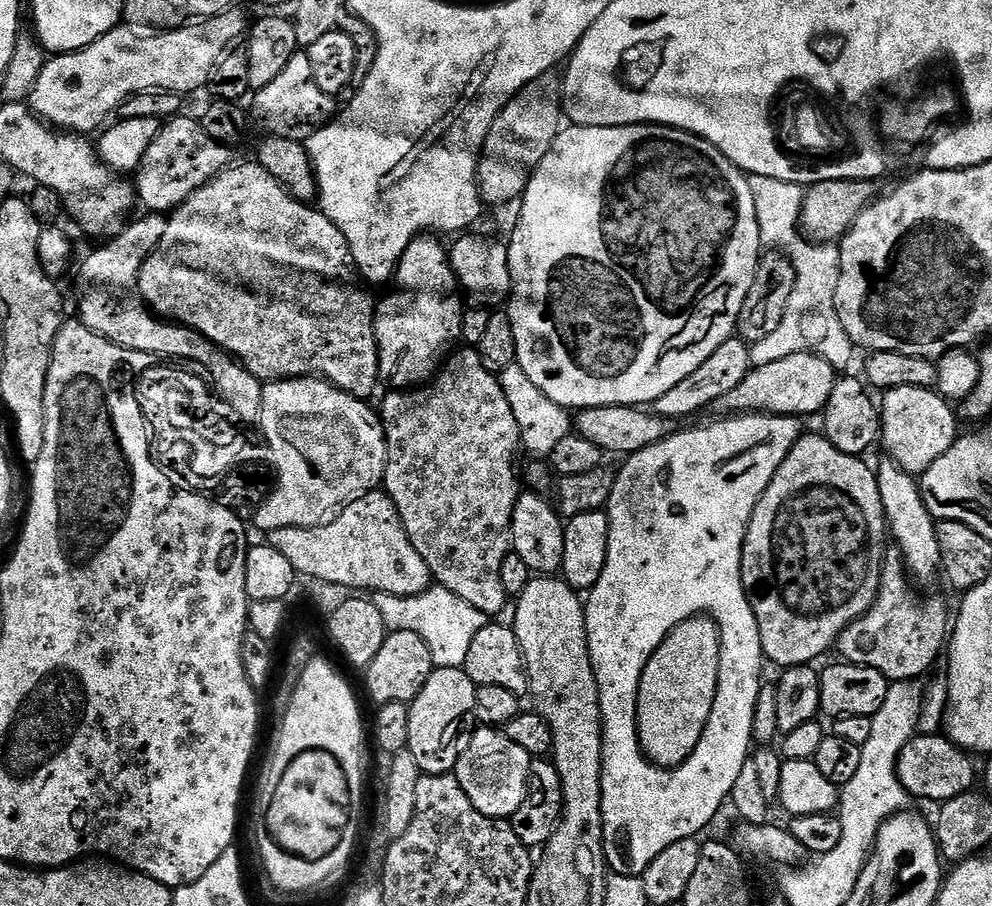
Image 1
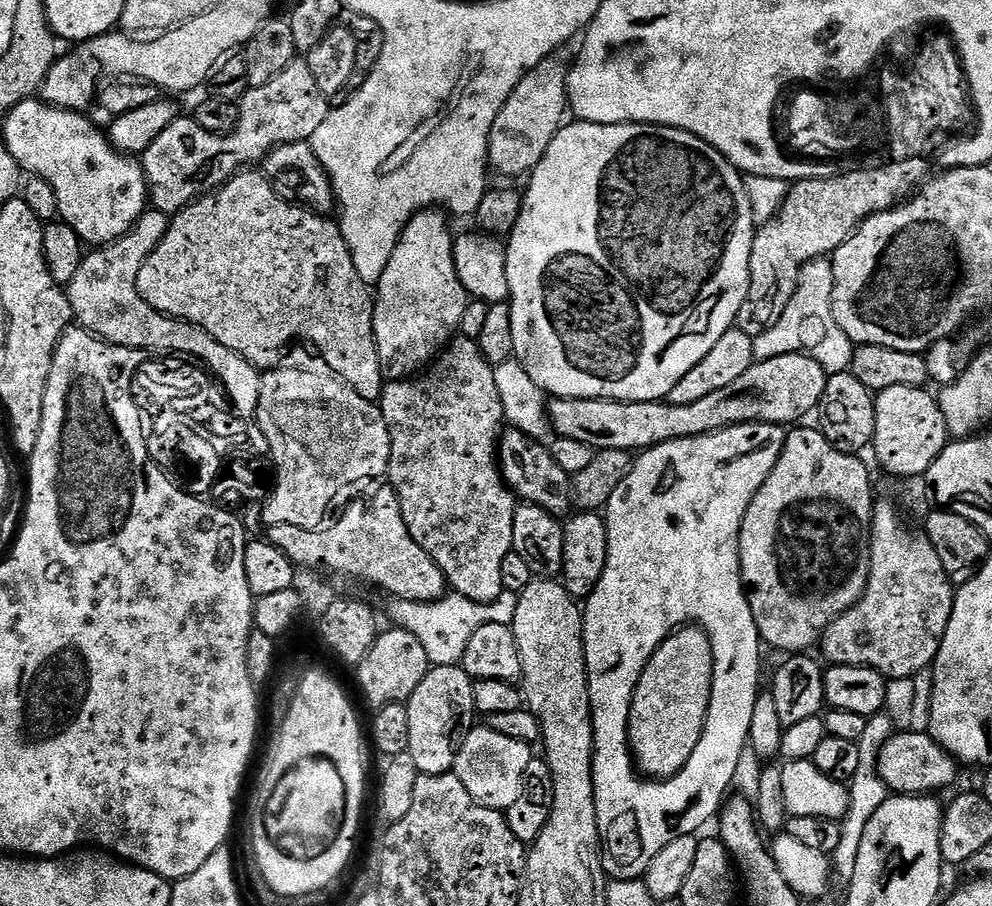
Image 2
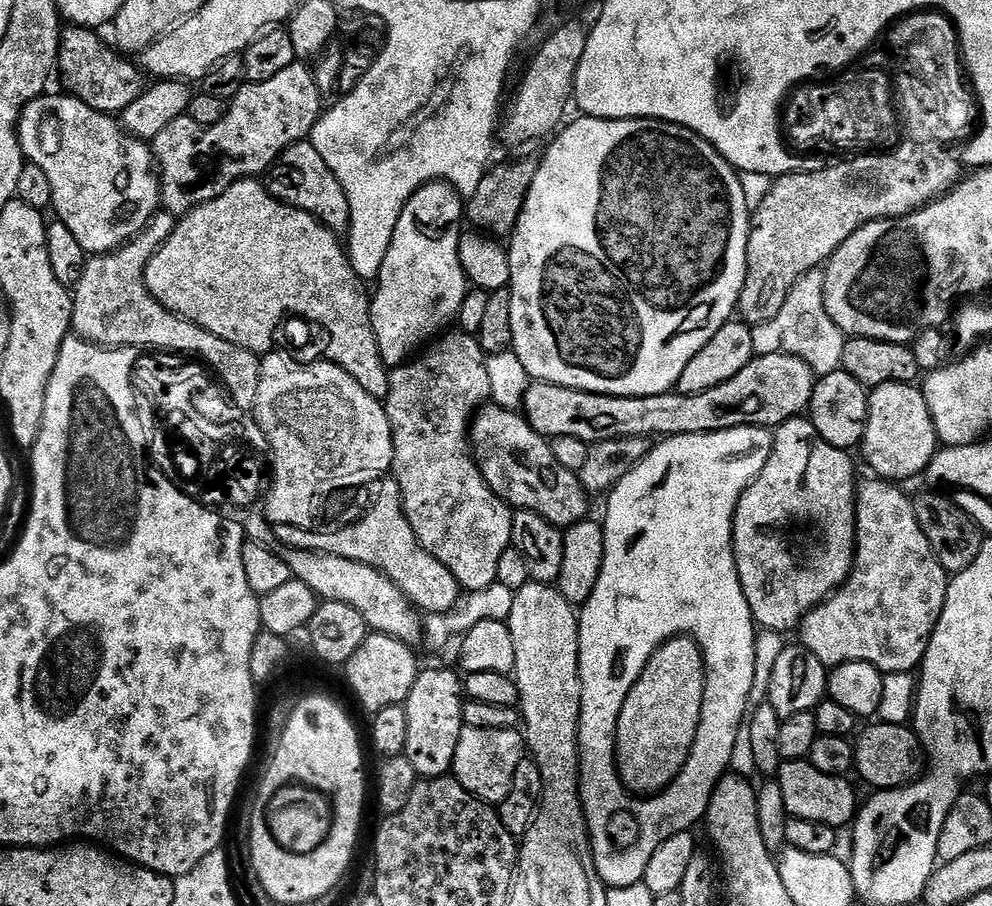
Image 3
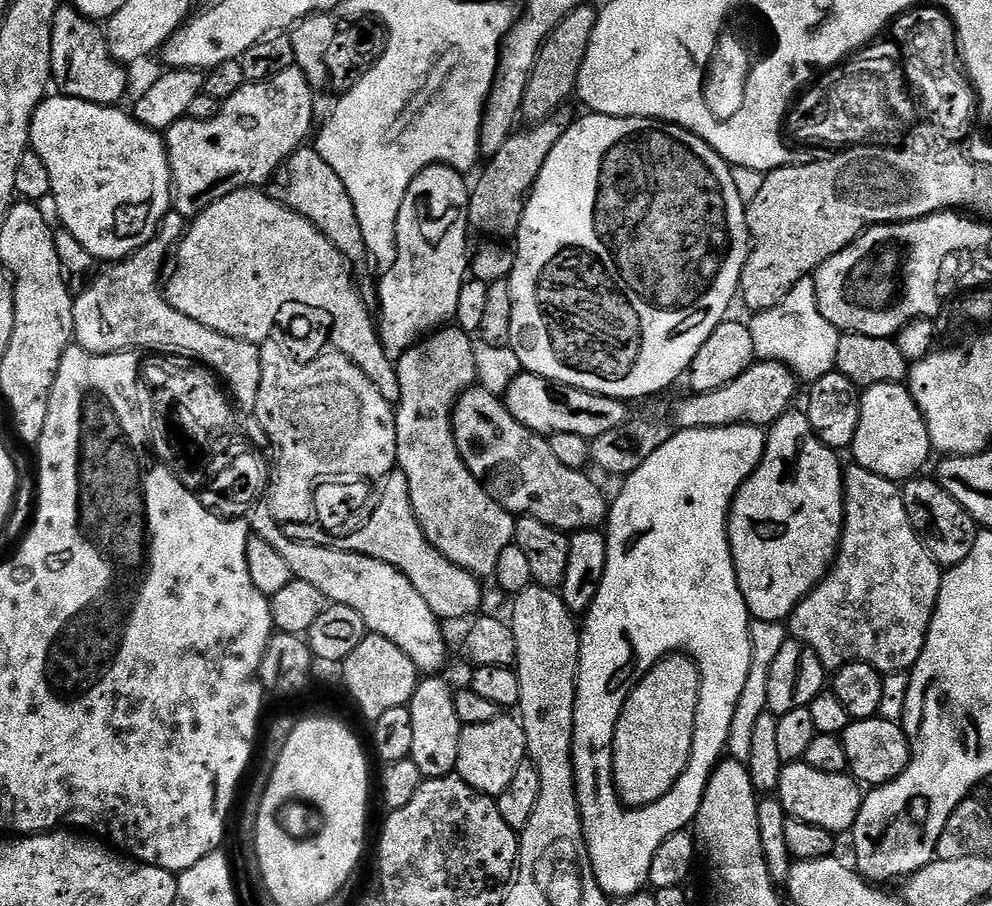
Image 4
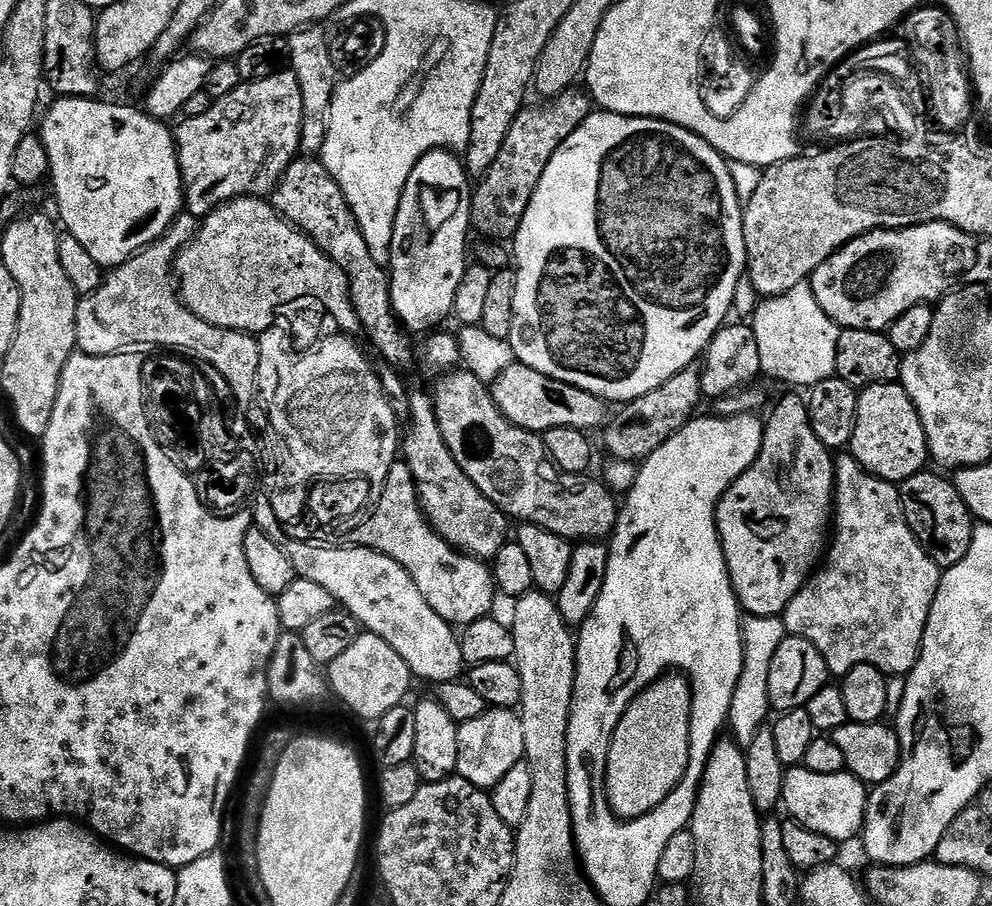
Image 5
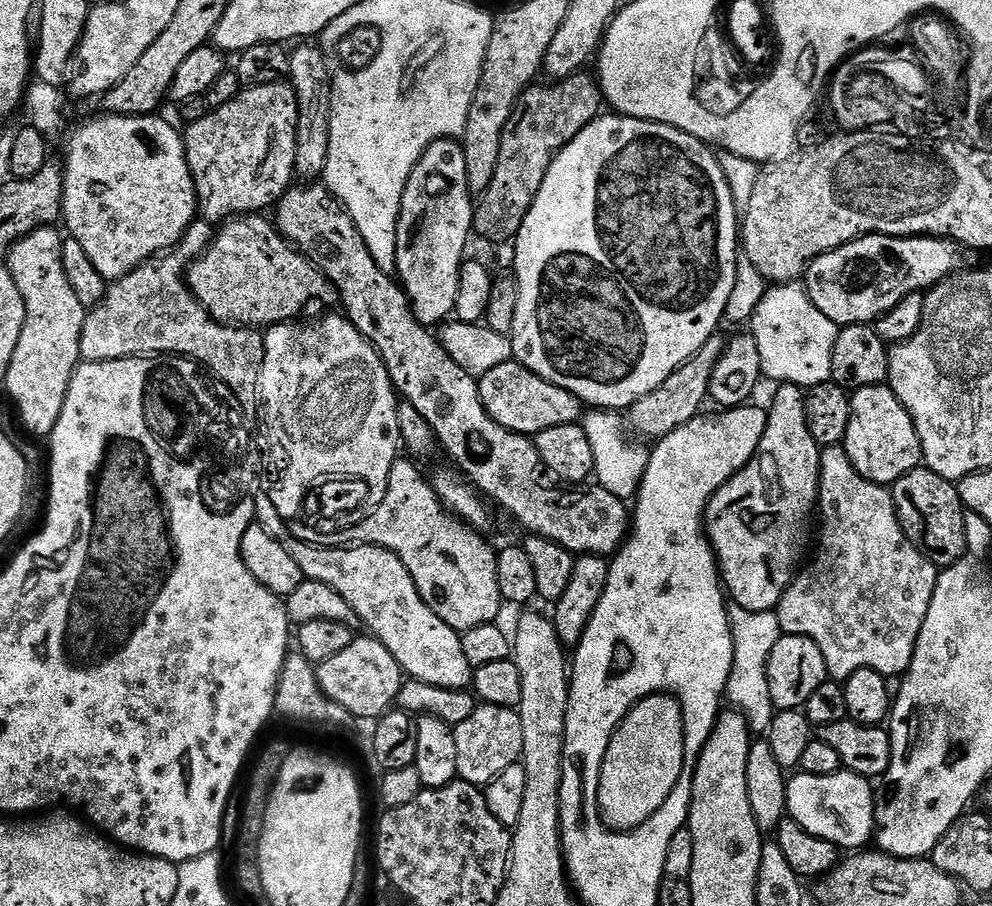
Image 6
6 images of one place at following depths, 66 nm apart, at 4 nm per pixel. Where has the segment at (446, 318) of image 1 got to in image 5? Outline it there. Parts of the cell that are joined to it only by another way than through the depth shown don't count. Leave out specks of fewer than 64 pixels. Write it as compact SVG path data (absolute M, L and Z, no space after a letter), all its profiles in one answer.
M436 148L427 152L416 163L410 178L404 187L404 193L394 218L394 238L392 239L392 259L390 261L390 283L392 286L392 309L400 323L409 333L431 333L439 329L447 316L453 315L454 298L458 286L466 271L464 251L468 248L468 232L472 228L472 194L473 185L466 171L466 165L457 153Z

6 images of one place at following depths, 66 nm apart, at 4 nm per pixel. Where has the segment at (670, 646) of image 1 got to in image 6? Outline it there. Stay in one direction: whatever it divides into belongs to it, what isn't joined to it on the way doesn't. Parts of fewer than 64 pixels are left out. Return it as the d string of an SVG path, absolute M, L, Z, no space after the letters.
M657 694L639 700L632 706L624 719L615 725L612 737L608 739L608 749L598 764L596 804L600 807L600 819L613 832L631 832L642 826L670 798L670 790L678 786L678 778L685 775L684 719L675 696Z

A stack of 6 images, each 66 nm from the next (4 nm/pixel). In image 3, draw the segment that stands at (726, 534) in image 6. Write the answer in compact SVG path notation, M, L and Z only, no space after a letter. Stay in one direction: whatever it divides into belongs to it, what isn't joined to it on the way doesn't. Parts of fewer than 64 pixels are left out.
M807 418L788 420L775 429L772 437L772 453L770 462L762 470L762 474L751 484L736 507L736 517L732 523L732 549L736 555L738 566L738 578L742 582L742 590L746 594L746 602L752 611L752 618L761 629L778 632L781 634L795 633L804 623L812 611L819 608L829 596L840 591L852 575L852 563L856 560L856 496L858 493L858 479L856 480L856 468L847 451L835 448L827 444L814 430L812 421Z

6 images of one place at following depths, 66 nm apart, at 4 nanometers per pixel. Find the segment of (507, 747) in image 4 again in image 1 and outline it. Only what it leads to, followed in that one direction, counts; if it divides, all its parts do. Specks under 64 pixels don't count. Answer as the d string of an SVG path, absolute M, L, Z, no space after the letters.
M480 726L469 735L454 774L462 790L466 790L466 798L474 802L479 812L496 820L508 820L526 798L533 759L526 750L522 750L522 746L510 742L503 731Z

